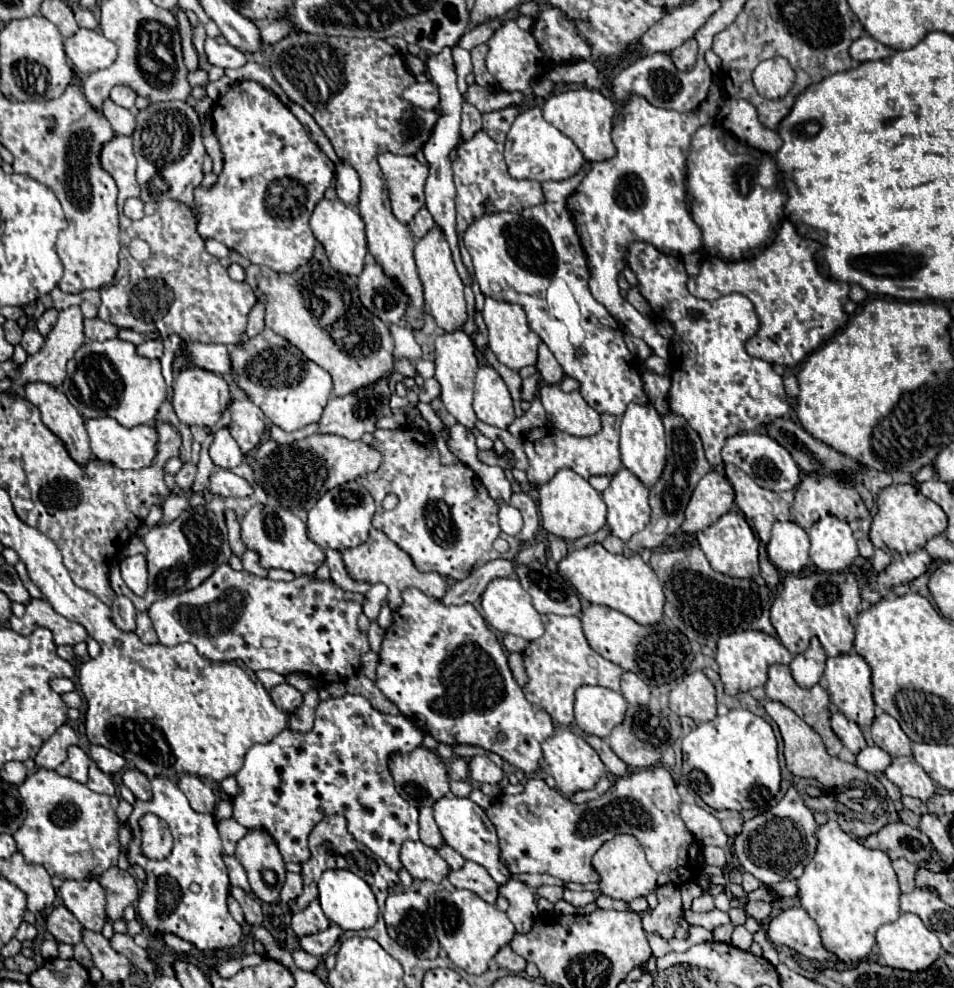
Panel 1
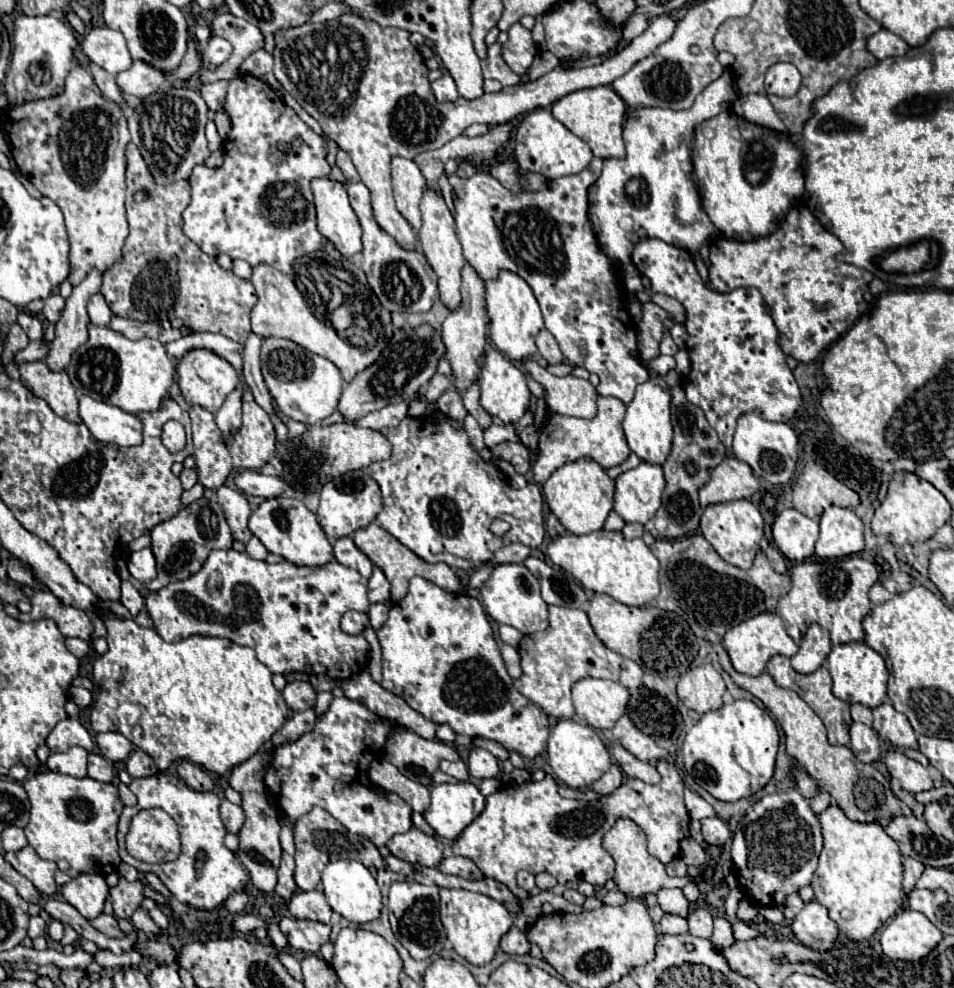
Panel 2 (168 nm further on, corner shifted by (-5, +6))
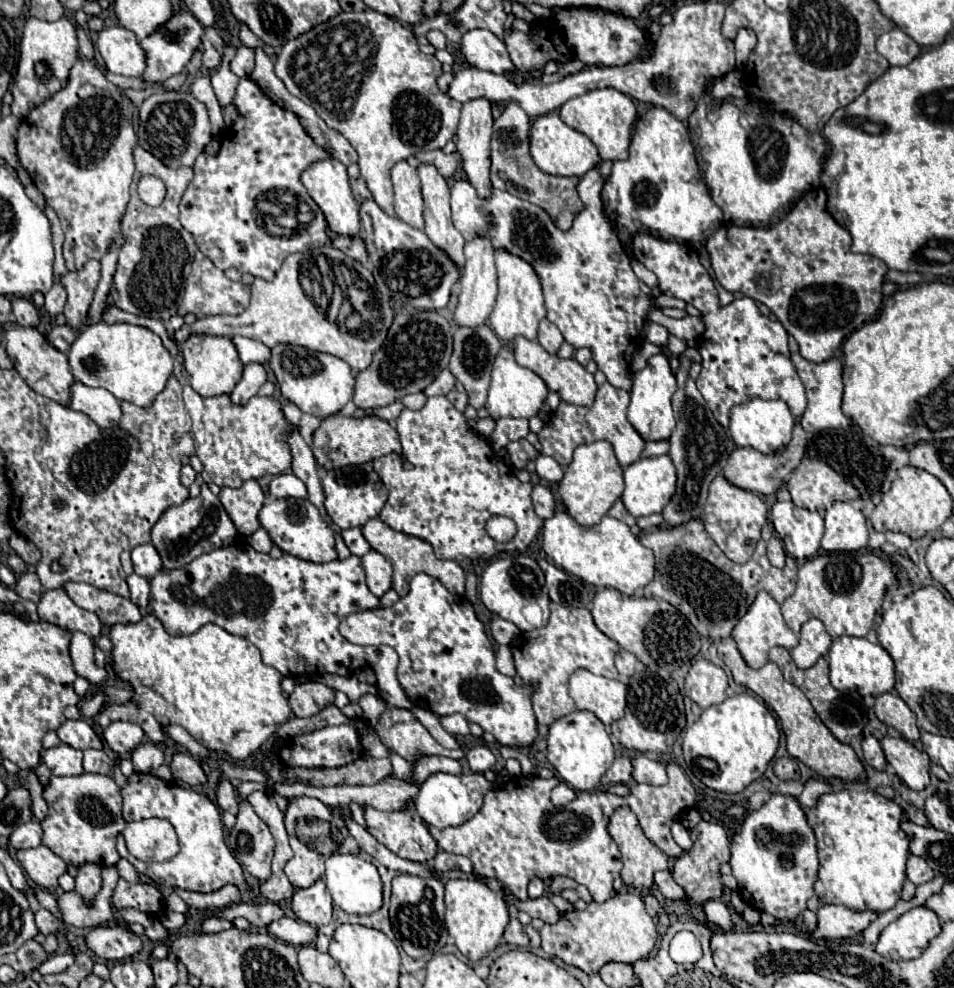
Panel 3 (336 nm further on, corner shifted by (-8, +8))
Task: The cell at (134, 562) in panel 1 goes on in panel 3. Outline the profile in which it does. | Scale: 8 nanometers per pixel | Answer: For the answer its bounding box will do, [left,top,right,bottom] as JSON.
[131,544,161,580]

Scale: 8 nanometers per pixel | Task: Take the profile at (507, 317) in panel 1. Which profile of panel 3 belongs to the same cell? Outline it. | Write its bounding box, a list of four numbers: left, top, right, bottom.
[489,248,545,340]

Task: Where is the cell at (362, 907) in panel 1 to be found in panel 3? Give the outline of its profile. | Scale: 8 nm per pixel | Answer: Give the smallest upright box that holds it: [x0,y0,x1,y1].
[325,854,381,914]

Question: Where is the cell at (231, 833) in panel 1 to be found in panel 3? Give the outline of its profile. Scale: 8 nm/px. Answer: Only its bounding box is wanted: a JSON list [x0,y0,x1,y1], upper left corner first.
[217,778,239,814]

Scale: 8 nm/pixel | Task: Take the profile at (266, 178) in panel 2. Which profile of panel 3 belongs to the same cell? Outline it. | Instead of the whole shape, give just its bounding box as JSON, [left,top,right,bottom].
[179,78,329,280]

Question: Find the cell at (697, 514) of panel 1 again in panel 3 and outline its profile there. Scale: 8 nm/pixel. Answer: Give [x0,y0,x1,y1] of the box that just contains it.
[723,424,807,494]

